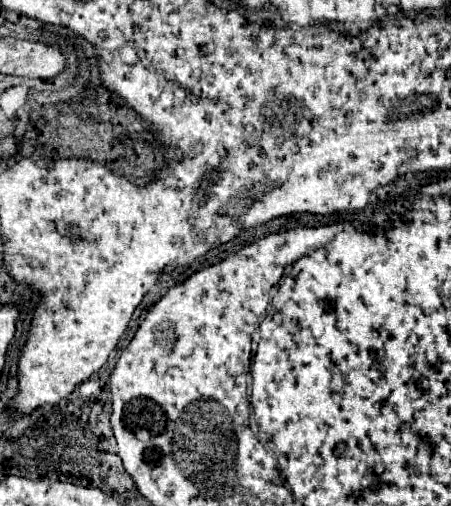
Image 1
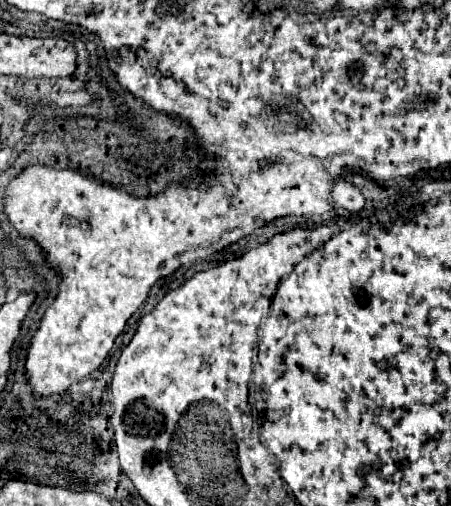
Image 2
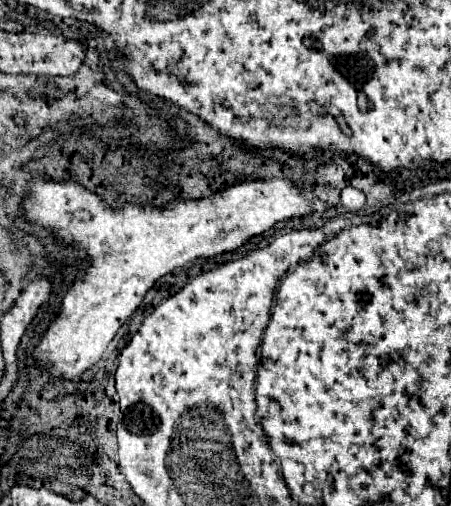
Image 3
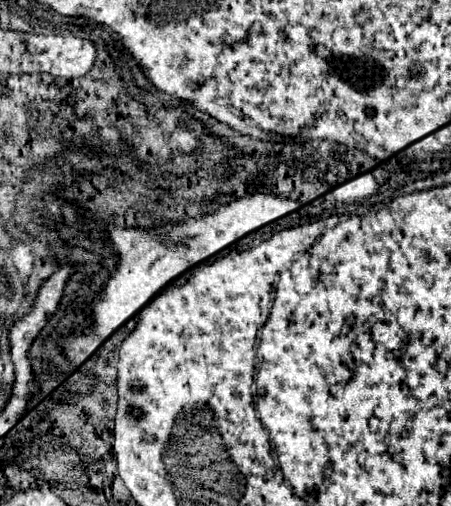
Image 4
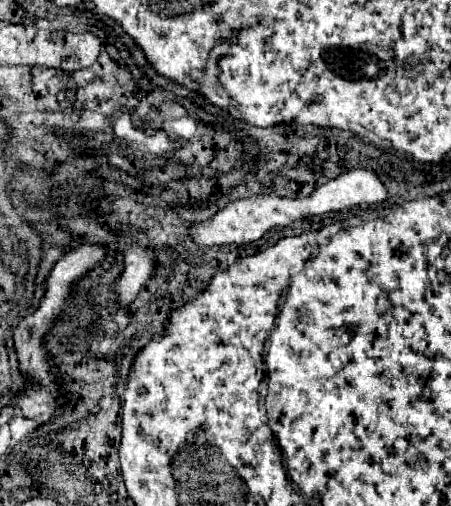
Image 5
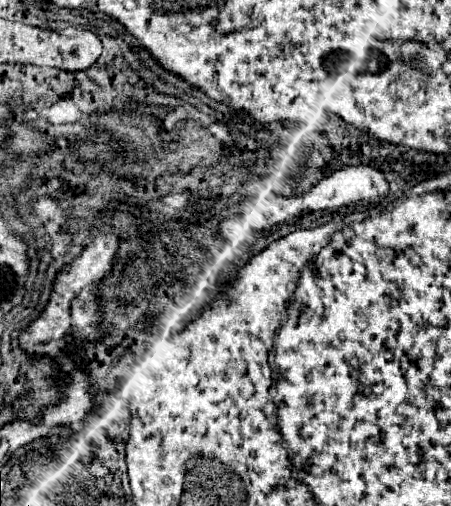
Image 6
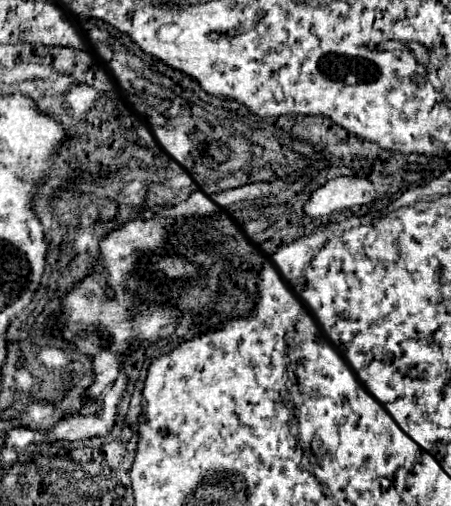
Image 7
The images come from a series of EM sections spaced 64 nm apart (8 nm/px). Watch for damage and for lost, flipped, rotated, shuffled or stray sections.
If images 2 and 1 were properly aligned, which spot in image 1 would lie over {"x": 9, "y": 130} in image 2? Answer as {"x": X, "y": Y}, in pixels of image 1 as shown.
{"x": 9, "y": 130}

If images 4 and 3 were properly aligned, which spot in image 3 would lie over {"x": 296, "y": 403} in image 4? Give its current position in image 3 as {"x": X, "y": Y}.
{"x": 301, "y": 410}

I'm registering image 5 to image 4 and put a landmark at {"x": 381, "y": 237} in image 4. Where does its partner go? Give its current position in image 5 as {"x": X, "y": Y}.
{"x": 386, "y": 244}

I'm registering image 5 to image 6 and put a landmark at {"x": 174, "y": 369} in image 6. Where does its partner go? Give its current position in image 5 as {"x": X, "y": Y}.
{"x": 171, "y": 373}

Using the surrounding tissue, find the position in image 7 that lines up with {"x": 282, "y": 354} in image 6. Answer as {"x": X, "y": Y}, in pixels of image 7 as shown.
{"x": 292, "y": 347}

